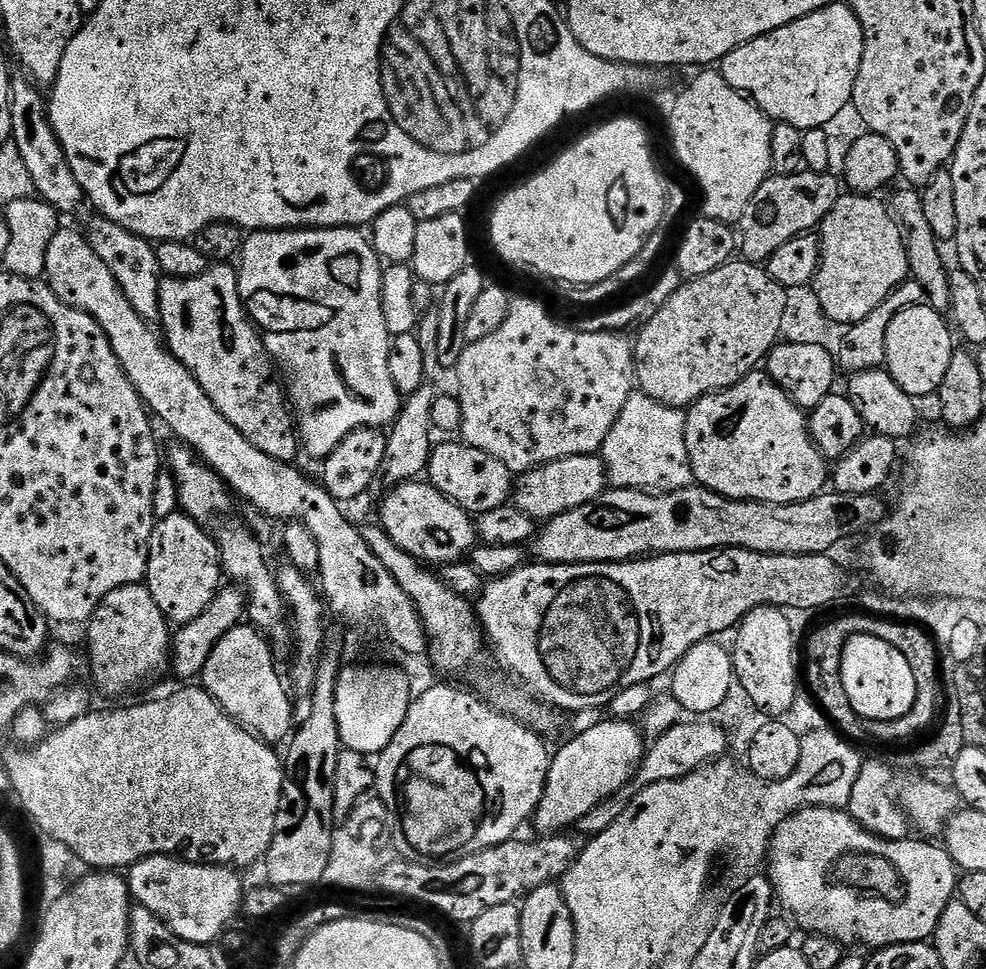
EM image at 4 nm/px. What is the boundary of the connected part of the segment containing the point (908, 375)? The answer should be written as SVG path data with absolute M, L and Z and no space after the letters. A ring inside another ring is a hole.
M927 302L915 304L894 314L890 330L886 330L884 363L896 385L906 390L906 394L913 398L928 396L931 392L932 395L939 393L942 378L946 378L946 369L950 366L950 358L954 351L952 336L954 340L954 332L949 321L941 313L935 312Z

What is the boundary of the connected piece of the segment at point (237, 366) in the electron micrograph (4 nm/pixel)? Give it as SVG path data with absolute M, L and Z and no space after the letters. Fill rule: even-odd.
M227 262L213 263L202 274L189 280L161 279L158 324L159 327L164 327L162 336L168 351L188 367L194 378L198 378L210 402L218 406L218 410L228 419L230 426L234 426L246 439L254 442L258 450L270 454L270 458L292 462L297 459L296 452L298 456L298 432L294 427L294 416L290 411L285 389L274 371L273 361L264 349L264 341L244 310L244 302L236 285L237 275L237 269Z

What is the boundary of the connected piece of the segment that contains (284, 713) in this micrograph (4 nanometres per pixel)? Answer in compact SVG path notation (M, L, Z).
M241 622L225 634L218 646L214 646L202 673L202 686L216 699L218 706L222 706L230 719L267 744L280 746L294 732L293 697L286 687L285 677L283 680L276 669L272 651L273 645L266 639L265 633L251 623Z

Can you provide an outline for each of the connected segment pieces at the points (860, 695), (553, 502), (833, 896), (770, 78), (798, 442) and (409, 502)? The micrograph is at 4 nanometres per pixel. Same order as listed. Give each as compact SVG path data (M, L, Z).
M858 634L848 639L842 650L840 677L850 706L864 720L897 720L910 714L916 701L916 683L910 662L906 662L902 650L890 646L890 642L882 642L877 636Z
M599 455L571 456L531 468L528 472L521 472L515 477L511 499L518 511L524 511L535 522L547 522L574 510L578 506L586 506L586 502L594 502L609 487L608 472L604 469L603 459Z
M802 808L793 816L785 816L776 825L776 833L772 836L770 845L770 861L772 860L770 879L775 895L778 897L779 907L781 904L789 912L785 913L794 918L795 923L803 931L805 928L805 933L814 936L825 936L845 946L865 944L868 950L879 950L889 948L895 944L918 944L931 941L936 935L938 918L942 918L942 910L946 910L946 906L957 895L958 869L952 861L952 855L948 852L947 847L941 846L939 843L936 845L936 842L929 842L924 838L916 839L920 840L915 840L915 838L884 840L881 836L875 836L873 832L866 831L853 816L849 816L847 811L839 808Z
M834 2L817 12L806 14L773 32L762 34L738 46L719 61L718 71L734 90L757 105L777 125L789 124L792 128L807 130L823 128L842 106L852 102L854 82L862 66L864 35L862 26L847 3Z
M757 370L746 378L742 378L734 386L723 388L720 392L711 392L709 396L703 396L696 400L687 409L684 417L684 429L686 430L686 450L690 454L690 466L692 467L692 479L701 488L709 488L717 492L719 496L725 496L731 500L757 500L758 502L770 502L771 504L801 504L803 500L809 500L821 495L825 491L830 480L830 464L824 455L816 449L816 443L808 433L808 421L805 409L800 408L770 379L767 371Z
M431 483L400 484L383 498L384 505L381 506L378 517L380 527L399 548L406 550L406 554L416 560L443 566L464 560L477 547L477 525L473 517L433 488Z

